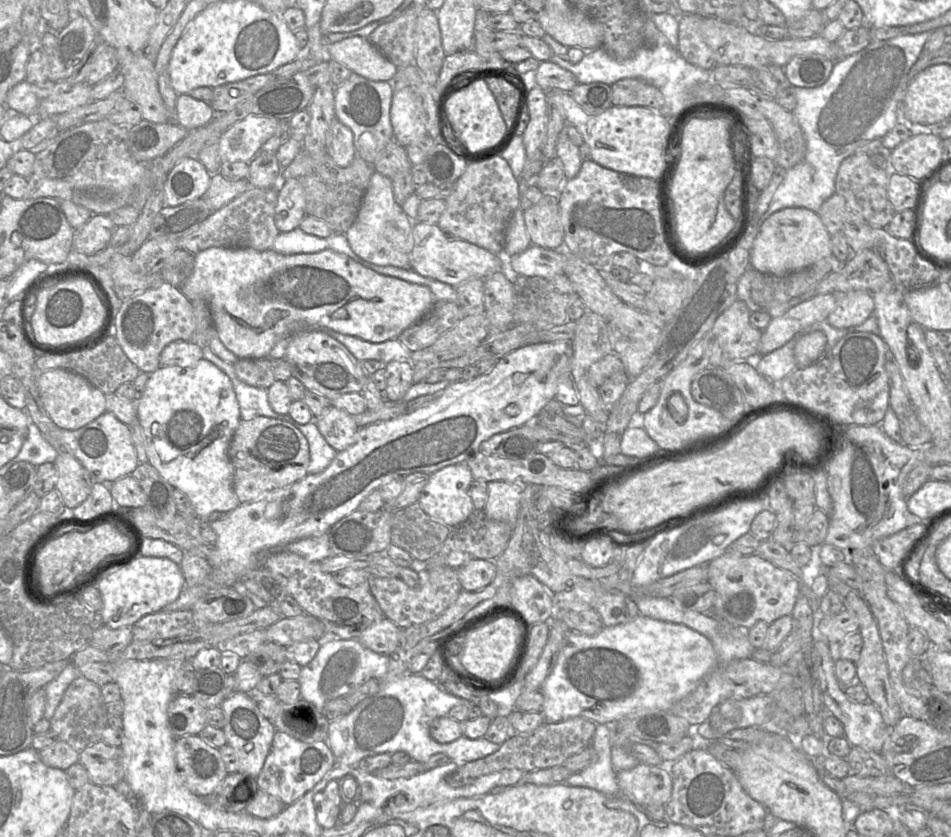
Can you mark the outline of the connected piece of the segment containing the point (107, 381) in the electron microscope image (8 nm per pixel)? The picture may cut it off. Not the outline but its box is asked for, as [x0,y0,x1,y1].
[35,329,140,394]

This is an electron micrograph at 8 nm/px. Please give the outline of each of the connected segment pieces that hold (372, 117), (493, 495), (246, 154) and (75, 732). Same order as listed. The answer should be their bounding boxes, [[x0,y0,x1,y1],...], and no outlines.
[[335,73,394,165],[484,481,524,526],[217,115,280,162],[50,676,107,752]]

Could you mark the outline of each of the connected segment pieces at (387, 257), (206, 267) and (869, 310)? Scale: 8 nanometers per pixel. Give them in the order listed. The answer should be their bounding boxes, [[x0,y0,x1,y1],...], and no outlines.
[[345,171,414,270],[180,247,435,359],[826,291,874,328]]

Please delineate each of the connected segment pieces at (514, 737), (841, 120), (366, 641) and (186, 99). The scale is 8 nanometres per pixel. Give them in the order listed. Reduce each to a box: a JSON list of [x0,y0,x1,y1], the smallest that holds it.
[[445,717,596,788],[757,32,930,224],[357,618,401,655],[173,94,215,132]]

